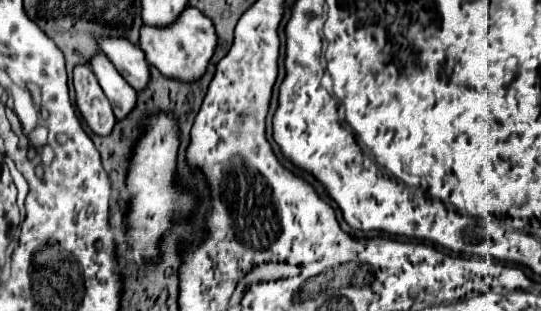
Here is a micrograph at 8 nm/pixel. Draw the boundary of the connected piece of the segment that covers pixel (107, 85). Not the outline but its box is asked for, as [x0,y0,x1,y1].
[89,53,137,119]

